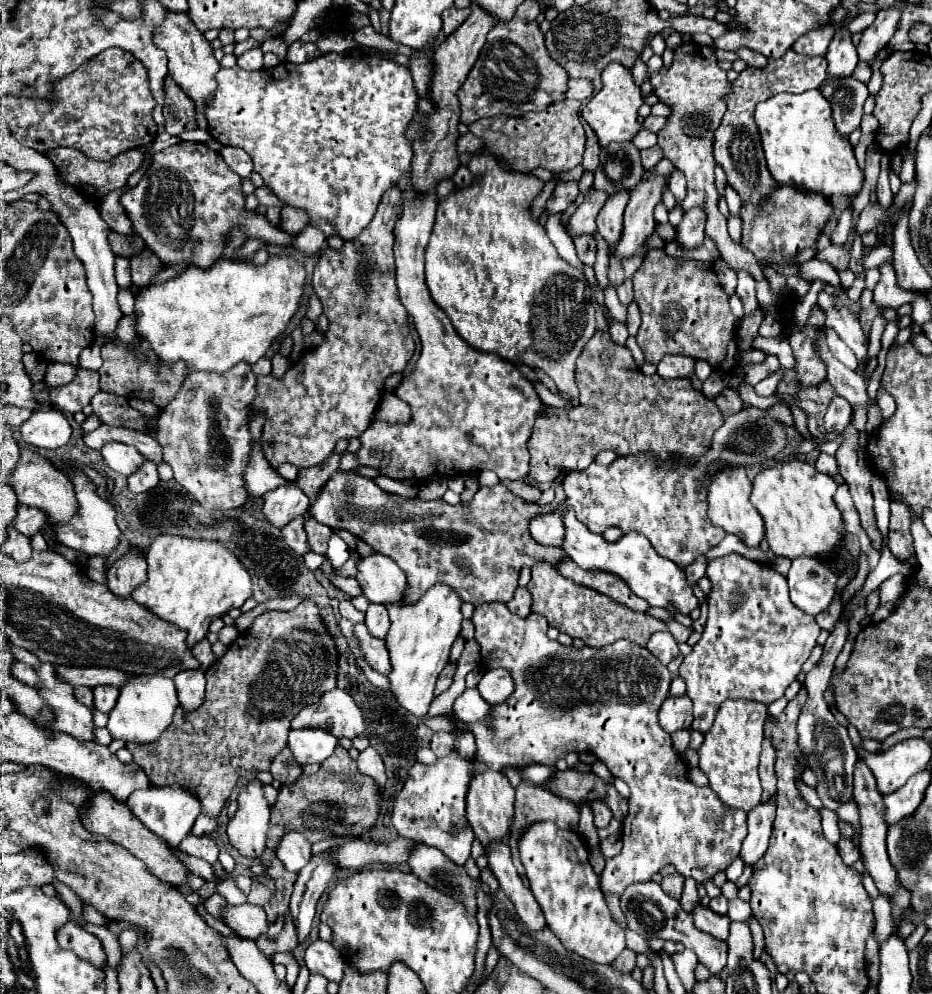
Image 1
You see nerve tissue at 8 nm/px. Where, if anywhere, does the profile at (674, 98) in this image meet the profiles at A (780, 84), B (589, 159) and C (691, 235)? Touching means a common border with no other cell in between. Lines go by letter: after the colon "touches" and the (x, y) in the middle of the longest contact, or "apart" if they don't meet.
A: touches (720, 123)
B: apart
C: touches (704, 214)

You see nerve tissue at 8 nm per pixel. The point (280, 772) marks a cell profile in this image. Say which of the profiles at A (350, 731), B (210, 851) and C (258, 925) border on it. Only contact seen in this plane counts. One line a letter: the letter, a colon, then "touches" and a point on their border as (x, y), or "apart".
A: apart
B: apart
C: apart

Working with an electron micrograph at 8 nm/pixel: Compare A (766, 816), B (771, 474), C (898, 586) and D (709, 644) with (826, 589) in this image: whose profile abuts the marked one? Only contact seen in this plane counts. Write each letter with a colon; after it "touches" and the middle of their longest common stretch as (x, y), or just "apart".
A: apart
B: touches (820, 557)
C: apart
D: touches (793, 602)

